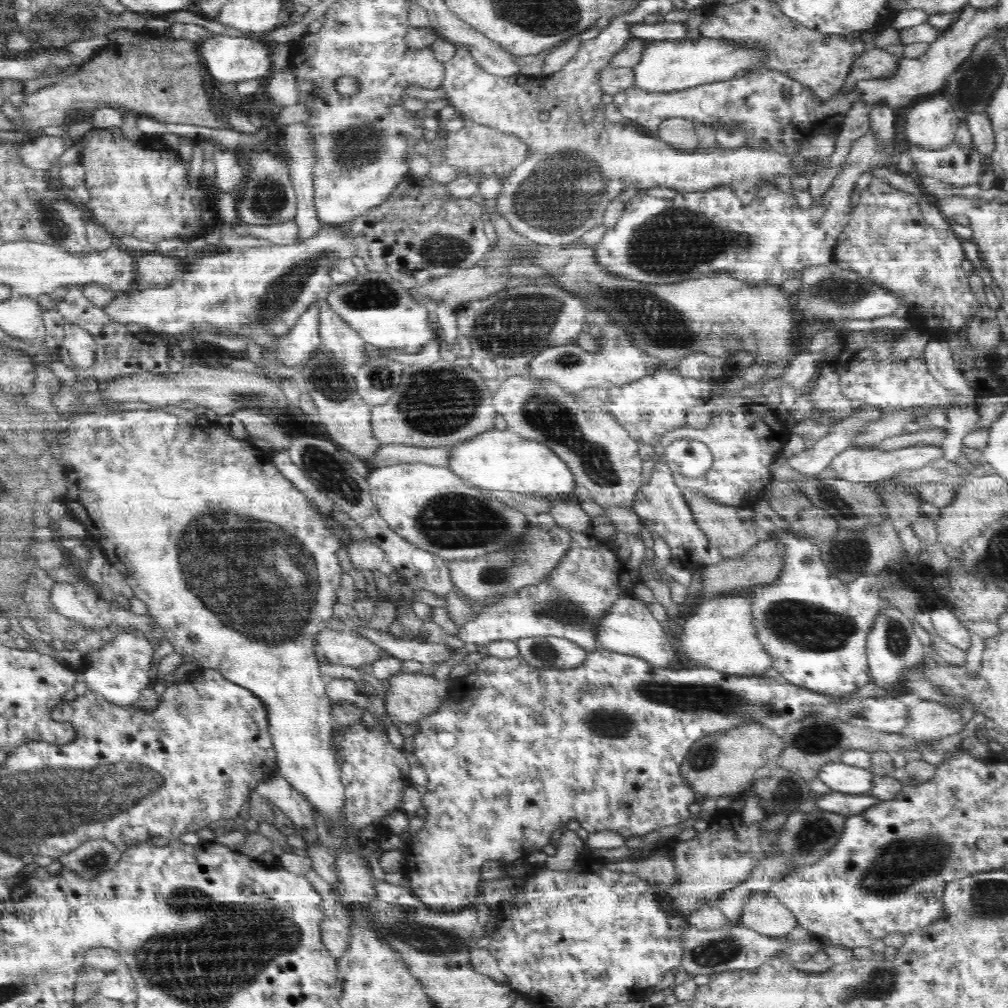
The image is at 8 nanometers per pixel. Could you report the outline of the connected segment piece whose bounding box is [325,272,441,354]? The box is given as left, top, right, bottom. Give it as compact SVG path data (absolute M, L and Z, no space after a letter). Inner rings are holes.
M366 272L354 280L340 284L325 299L332 311L338 313L349 326L352 326L365 343L380 348L394 348L404 354L418 354L430 340L438 339L440 330L428 323L428 314L424 305L416 303L410 291L402 282L394 280L388 274Z

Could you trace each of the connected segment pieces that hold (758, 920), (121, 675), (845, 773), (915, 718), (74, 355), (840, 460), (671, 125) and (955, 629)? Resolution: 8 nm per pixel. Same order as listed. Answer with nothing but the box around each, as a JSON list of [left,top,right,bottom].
[[739,891,797,937],[83,630,154,706],[817,761,872,794],[898,699,964,746],[63,324,97,371],[828,444,944,483],[655,118,699,151],[931,608,970,651]]

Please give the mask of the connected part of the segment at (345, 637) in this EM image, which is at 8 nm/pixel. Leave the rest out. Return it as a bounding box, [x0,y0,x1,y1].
[315,627,382,669]

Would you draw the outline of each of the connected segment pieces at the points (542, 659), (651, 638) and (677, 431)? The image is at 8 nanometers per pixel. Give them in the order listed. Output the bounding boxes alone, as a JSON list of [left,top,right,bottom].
[[516,636,588,669],[594,596,680,667],[659,405,790,507]]

